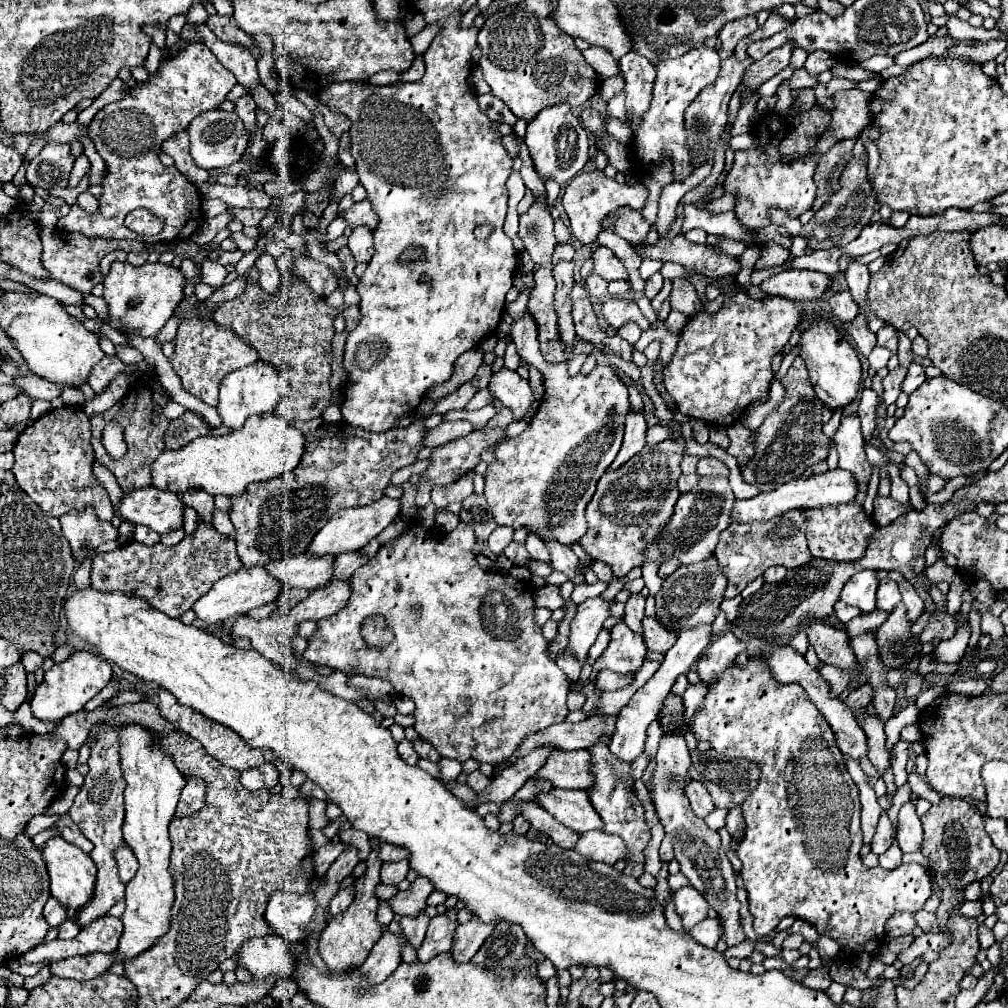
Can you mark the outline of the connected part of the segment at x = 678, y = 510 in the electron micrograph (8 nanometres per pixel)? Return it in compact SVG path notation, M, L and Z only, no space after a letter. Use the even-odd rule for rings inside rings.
M701 477L697 487L681 493L679 503L675 503L675 513L671 515L671 521L667 521L667 525L663 527L663 533L659 533L655 541L647 543L645 557L657 563L665 563L675 557L679 559L679 565L691 565L709 559L717 547L719 533L731 523L733 503L735 497L727 477Z

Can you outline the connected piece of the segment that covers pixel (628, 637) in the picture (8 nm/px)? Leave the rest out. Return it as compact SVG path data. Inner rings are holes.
M625 621L617 623L611 629L611 641L609 641L607 649L595 661L592 673L585 684L593 680L599 671L605 669L615 671L619 675L633 675L633 673L637 673L639 667L645 661L645 653L647 653L647 645L643 641L643 637L633 633L625 625Z

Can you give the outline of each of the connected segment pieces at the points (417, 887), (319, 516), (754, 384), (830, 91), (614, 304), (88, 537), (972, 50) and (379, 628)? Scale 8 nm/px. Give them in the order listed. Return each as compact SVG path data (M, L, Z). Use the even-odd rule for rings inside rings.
M417 877L409 891L399 891L393 899L389 899L389 905L395 913L399 915L419 915L425 907L427 907L427 897L435 891L435 887L431 885L431 881L427 881L427 877Z
M339 421L339 423L323 423L317 431L305 433L307 445L303 461L299 461L299 465L291 473L283 473L283 477L275 477L263 483L253 483L251 499L249 493L231 499L233 509L229 517L237 529L235 543L241 563L245 567L253 567L253 565L267 565L271 561L277 561L279 557L299 555L307 551L311 537L315 537L315 533L331 519L333 513L345 507L365 507L379 501L383 497L385 487L389 485L393 471L417 461L423 435L425 435L423 421L415 421L409 427L399 427L385 433L371 433L359 427L351 427L345 421Z
M723 277L715 283L725 295L725 303L715 315L701 311L689 317L663 379L667 393L683 415L715 427L731 427L739 419L735 411L743 411L753 401L767 397L773 379L771 357L783 351L801 319L801 309L783 297L755 301L745 291L729 297L727 293L735 285L729 279Z
M833 77L829 83L827 83L827 95L833 97L837 91L845 91L845 89L851 89L855 83L853 81L847 81L847 79L837 79Z
M609 299L607 303L603 303L603 315L613 329L621 329L627 321L635 321L641 327L649 325L649 321L639 311L637 303L627 299Z
M91 507L81 511L73 509L73 513L65 513L59 521L71 543L73 557L79 563L89 555L89 551L117 537L117 529L109 521L101 521Z
M959 41L953 49L949 49L949 55L967 57L975 63L985 63L985 61L995 59L1003 49L1005 49L1005 41L985 41L985 43L977 43L977 45L967 45L967 43Z
M383 617L367 619L363 627L363 639L367 645L385 647L391 641L391 629L383 623Z

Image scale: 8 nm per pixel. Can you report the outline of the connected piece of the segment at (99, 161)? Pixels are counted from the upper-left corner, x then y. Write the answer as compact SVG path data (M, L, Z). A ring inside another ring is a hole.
M89 137L81 139L81 143L85 143L85 155L89 157L91 161L91 171L89 171L89 183L91 185L99 185L99 181L103 179L103 173L105 173L105 165L103 165L103 157L95 151L93 143L89 141Z

